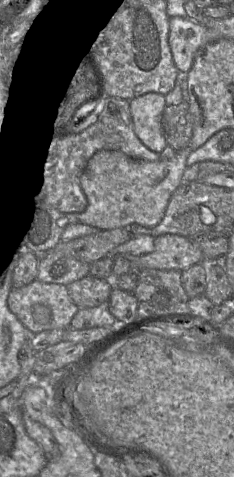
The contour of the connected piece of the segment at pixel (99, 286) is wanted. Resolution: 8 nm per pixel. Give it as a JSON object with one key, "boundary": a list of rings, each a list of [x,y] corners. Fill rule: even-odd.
{"boundary":[[[87,275],[66,287],[70,299],[78,308],[90,308],[108,301],[113,282]]]}

